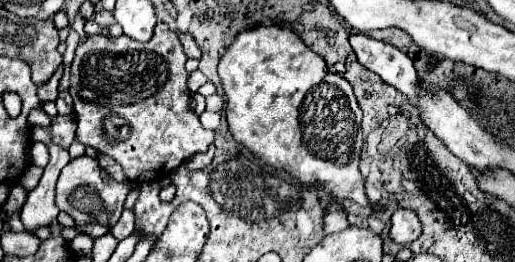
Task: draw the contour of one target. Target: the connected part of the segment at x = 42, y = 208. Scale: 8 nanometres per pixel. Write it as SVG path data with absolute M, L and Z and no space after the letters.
M49 145L49 155L51 159L43 171L39 185L29 191L27 201L21 209L21 221L25 225L25 231L35 233L35 229L51 225L51 221L55 221L59 215L59 207L55 203L55 183L61 169L69 161L69 153L59 145Z

